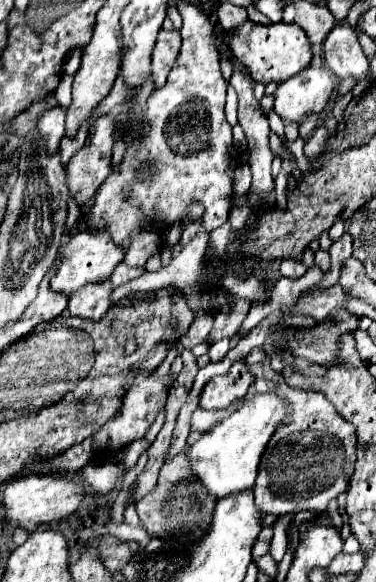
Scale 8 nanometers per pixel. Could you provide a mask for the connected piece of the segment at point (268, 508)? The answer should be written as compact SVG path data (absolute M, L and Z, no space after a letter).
M254 363L250 365L250 373L254 375L254 381L246 397L236 401L230 407L230 413L258 393L280 393L286 401L286 417L276 427L260 459L260 469L254 483L256 509L260 513L272 513L276 517L300 511L322 513L328 507L330 499L338 497L348 487L348 479L356 461L354 427L338 415L334 405L322 393L290 389L284 383L282 375L270 365Z

